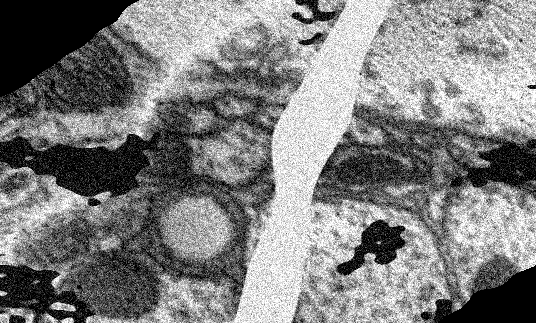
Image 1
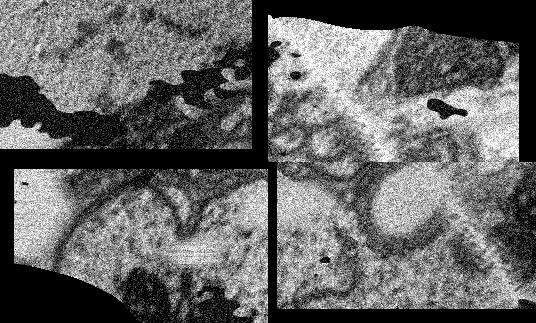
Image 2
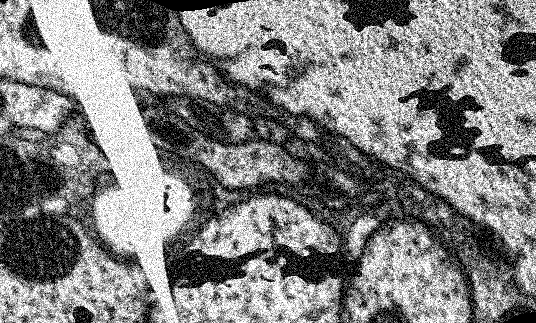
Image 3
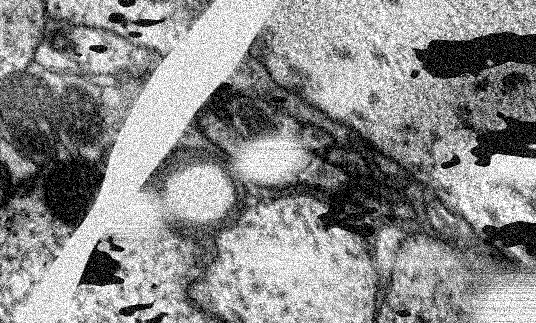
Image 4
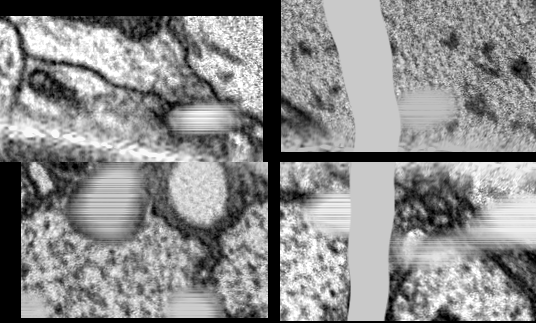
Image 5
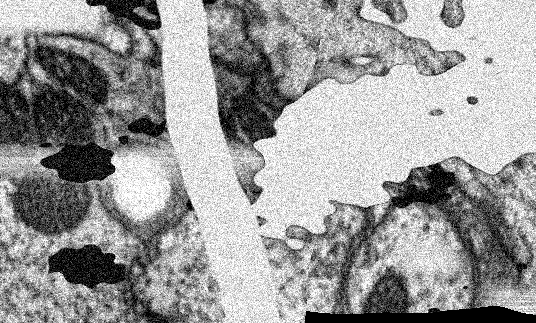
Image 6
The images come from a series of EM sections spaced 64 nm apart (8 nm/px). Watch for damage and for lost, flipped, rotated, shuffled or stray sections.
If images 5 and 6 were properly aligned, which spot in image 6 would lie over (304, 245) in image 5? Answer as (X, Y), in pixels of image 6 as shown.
(309, 239)

